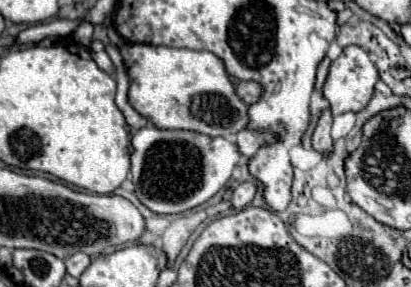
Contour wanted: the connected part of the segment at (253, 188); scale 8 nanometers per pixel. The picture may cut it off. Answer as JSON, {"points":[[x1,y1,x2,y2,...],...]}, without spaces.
{"points":[[247,181,247,183,237,185,237,187,233,189,233,209,235,209,235,211,245,209,245,207,253,201,255,193,257,193,257,185,255,185,255,183,249,183,249,181]]}

